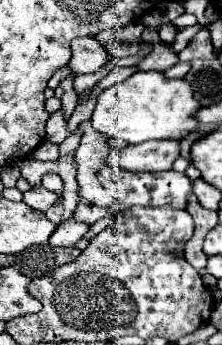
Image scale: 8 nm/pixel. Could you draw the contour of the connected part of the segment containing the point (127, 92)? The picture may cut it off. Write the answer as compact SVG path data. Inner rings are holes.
M140 70L134 76L106 88L92 112L94 130L120 138L126 144L140 144L146 140L182 140L198 130L196 112L200 104L186 80L170 80L162 72Z

